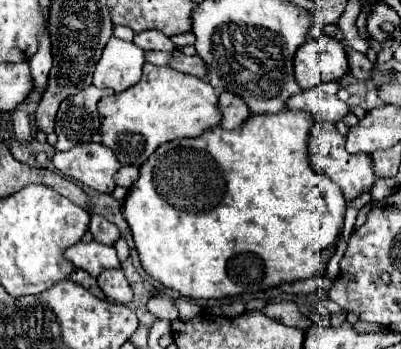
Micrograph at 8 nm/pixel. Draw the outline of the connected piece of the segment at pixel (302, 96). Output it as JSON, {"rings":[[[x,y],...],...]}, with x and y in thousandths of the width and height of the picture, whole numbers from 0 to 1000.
{"rings":[[[798,252],[753,258],[748,269],[728,275],[718,287],[718,309],[768,315],[788,344],[813,344],[813,350],[843,350],[873,321],[873,309],[853,287],[843,287],[843,275],[818,275]]]}

